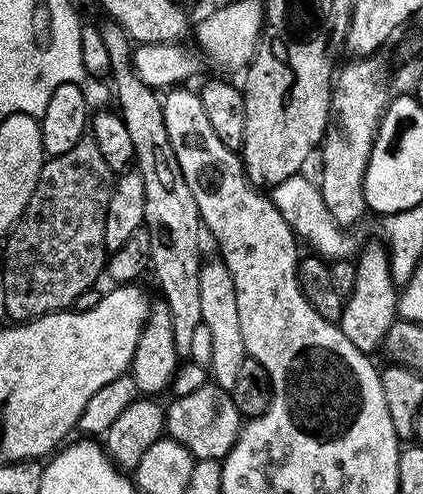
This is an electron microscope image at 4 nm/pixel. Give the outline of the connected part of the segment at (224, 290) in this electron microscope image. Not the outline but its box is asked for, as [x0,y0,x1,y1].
[199,256,249,392]

